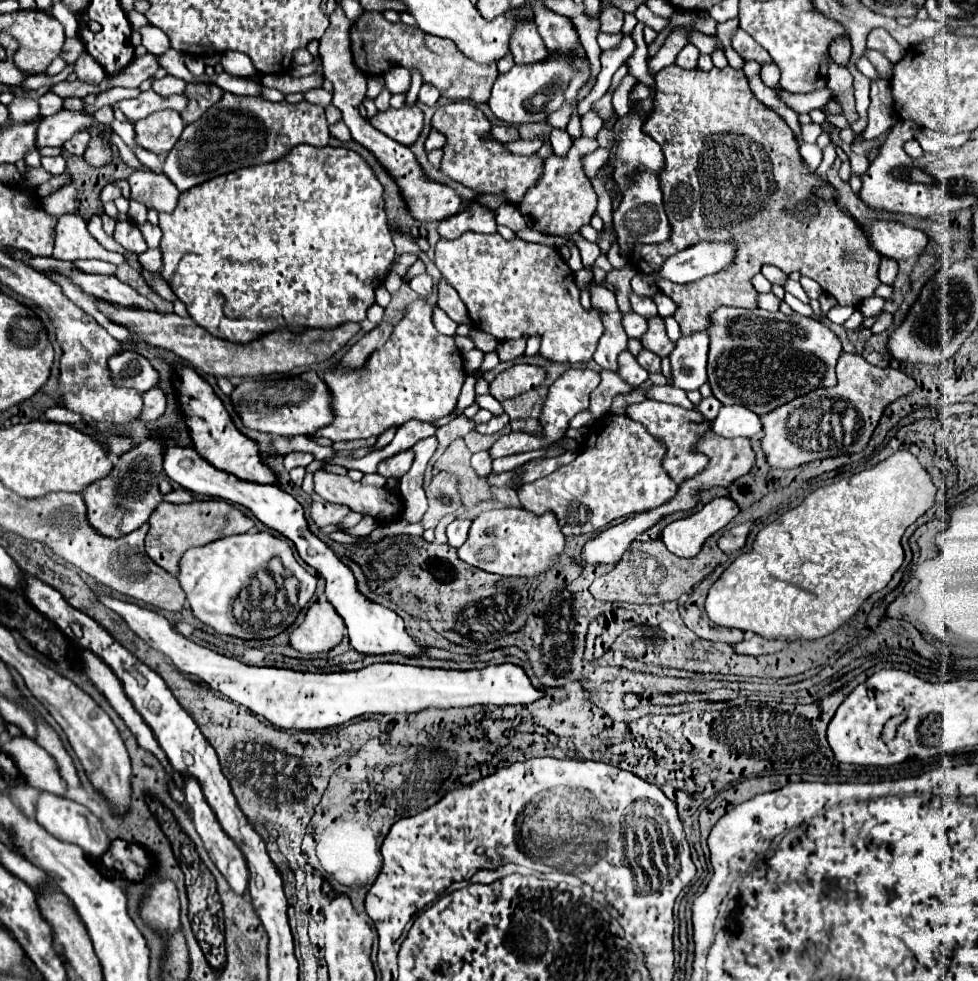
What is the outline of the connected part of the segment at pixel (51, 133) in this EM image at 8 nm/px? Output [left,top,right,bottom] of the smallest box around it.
[36,108,96,146]

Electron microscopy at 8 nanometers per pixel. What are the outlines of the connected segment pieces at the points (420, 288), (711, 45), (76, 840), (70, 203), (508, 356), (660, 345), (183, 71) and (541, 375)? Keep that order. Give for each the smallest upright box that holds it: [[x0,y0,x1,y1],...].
[[410,274,434,298],[690,31,722,54],[36,792,110,860],[40,184,76,214],[496,334,528,360],[640,316,674,356],[160,48,206,82],[490,364,546,402]]

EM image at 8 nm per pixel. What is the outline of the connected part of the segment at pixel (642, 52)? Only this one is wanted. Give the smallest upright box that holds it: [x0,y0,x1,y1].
[626,22,648,80]

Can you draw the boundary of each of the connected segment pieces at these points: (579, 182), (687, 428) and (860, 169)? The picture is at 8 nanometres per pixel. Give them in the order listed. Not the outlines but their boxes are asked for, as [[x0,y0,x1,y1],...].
[[516,136,598,236],[626,400,710,486],[840,146,869,175]]

